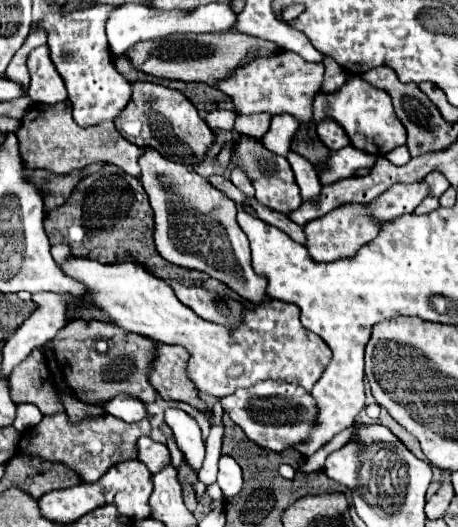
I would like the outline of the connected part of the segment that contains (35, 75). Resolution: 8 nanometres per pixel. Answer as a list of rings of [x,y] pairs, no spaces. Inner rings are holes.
[[[38,46],[28,54],[28,72],[30,72],[30,88],[28,96],[36,104],[56,104],[68,98],[64,82],[50,60],[48,46]]]

